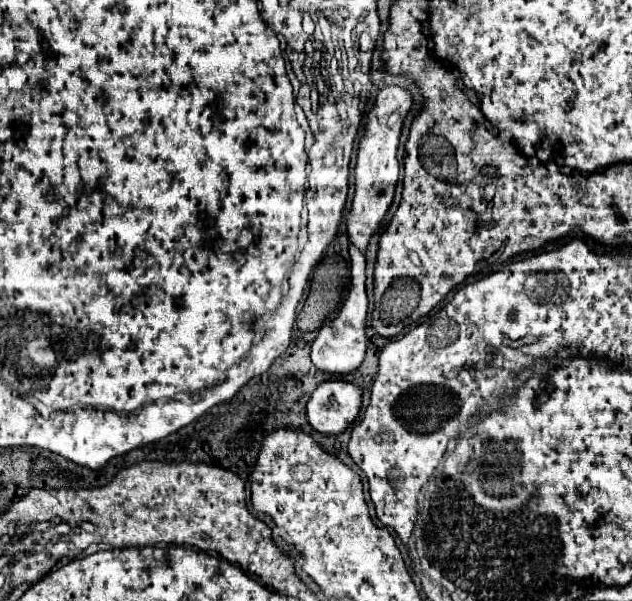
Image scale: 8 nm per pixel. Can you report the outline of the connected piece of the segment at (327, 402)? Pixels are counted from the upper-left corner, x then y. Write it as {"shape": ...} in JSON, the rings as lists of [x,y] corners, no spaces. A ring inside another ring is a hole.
{"shape":[[[328,380],[320,384],[308,400],[308,422],[324,436],[338,436],[358,418],[362,390],[344,380]]]}

